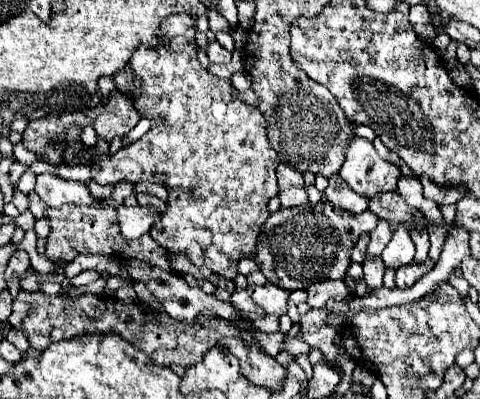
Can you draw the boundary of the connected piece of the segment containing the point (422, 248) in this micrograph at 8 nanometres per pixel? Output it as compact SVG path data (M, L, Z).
M415 232L415 234L411 234L411 238L413 238L413 244L415 244L415 248L417 248L417 252L415 252L415 264L419 264L419 262L427 260L427 252L429 252L429 234Z

